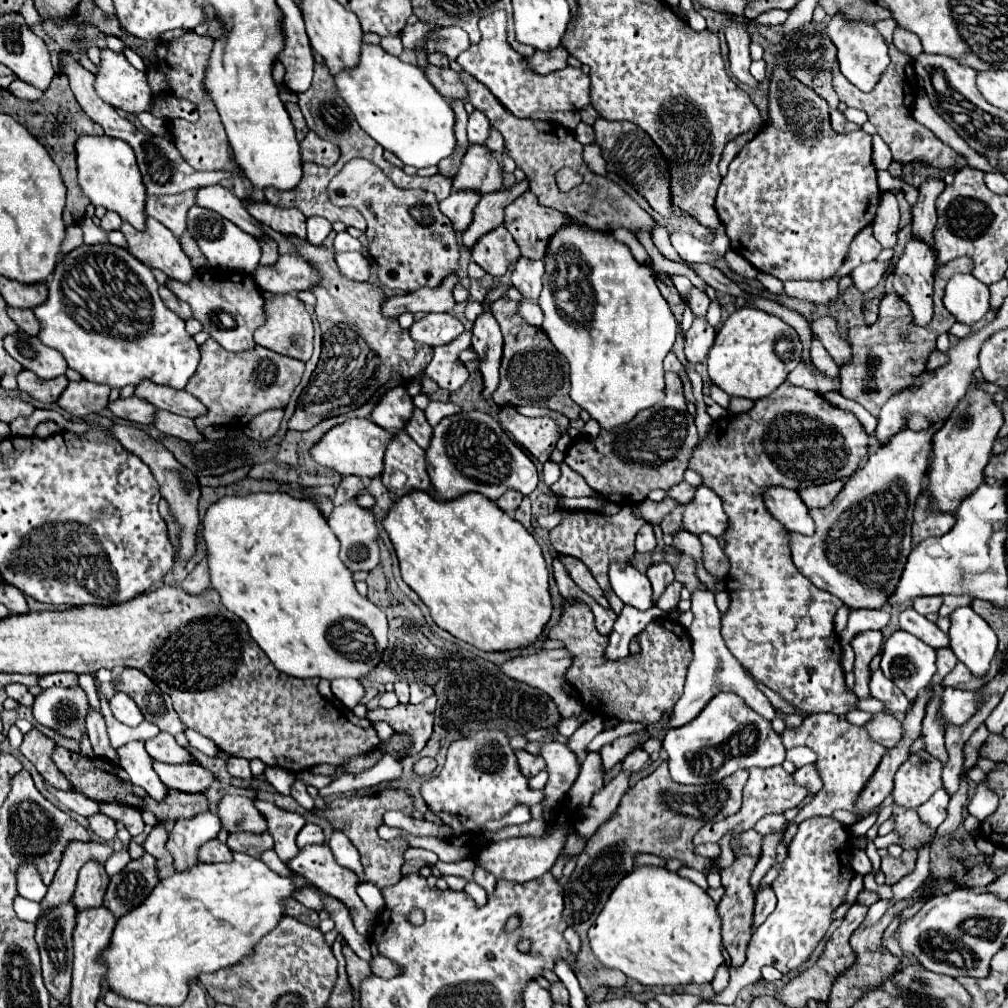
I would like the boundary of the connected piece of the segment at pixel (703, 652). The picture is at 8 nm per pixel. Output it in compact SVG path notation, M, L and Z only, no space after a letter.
M707 588L693 590L693 594L691 594L691 612L695 614L695 620L689 626L689 638L691 638L691 646L693 646L693 660L689 664L685 692L677 700L677 704L673 708L673 716L669 718L667 726L669 728L685 726L687 722L691 722L707 706L711 696L721 692L721 690L739 694L759 716L763 716L765 720L771 722L775 718L775 708L765 698L765 694L753 684L753 680L745 674L743 666L733 658L733 654L727 650L727 646L725 646L725 642L721 638L721 632L719 632L721 612L715 606L715 594L711 590L707 590Z

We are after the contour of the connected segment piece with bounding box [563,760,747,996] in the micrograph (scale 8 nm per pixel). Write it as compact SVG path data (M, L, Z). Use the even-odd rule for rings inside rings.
M665 760L655 768L655 772L651 772L647 778L639 780L633 788L625 792L615 814L609 820L605 820L599 826L599 830L589 838L585 850L577 856L577 868L567 880L563 880L563 896L565 896L563 918L569 920L569 924L577 930L581 938L581 950L577 952L575 960L575 976L585 996L591 996L601 986L607 986L609 992L615 992L623 988L627 982L623 972L605 968L591 954L587 930L589 924L593 924L593 920L597 918L597 912L601 912L605 900L609 898L609 890L615 888L617 880L621 880L621 876L625 876L629 868L633 868L633 856L637 852L651 852L661 858L677 858L685 866L707 874L709 870L713 870L715 860L695 854L693 836L707 822L719 822L739 812L745 782L747 782L747 770L737 770L735 774L713 784L701 784L701 786L677 784L671 780L669 766Z

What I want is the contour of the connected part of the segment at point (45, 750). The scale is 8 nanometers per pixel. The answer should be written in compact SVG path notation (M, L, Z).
M33 728L29 734L25 734L25 740L21 744L21 754L35 764L37 772L55 788L59 790L73 790L69 780L57 770L57 766L51 760L51 752L55 748L55 740L41 734L37 728Z

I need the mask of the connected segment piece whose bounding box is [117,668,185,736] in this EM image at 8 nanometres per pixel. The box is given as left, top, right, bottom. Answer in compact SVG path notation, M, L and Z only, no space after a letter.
M125 668L117 680L117 690L123 690L127 696L131 696L145 720L159 726L161 732L169 732L173 736L185 732L185 726L173 710L171 696L163 694L141 670Z

